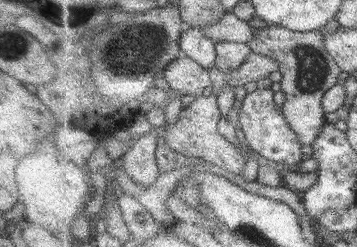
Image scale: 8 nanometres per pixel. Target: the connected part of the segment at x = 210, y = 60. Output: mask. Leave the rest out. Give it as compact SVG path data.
M186 27L180 38L180 47L184 56L192 58L206 69L210 70L216 66L216 42L213 42L201 28Z

